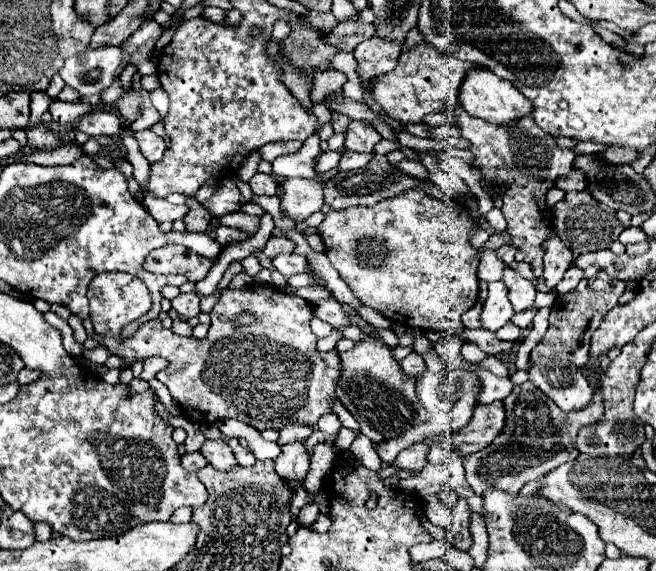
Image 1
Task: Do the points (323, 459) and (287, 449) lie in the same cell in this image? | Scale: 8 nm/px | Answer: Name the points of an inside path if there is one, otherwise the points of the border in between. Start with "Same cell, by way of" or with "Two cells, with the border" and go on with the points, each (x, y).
Two cells, with the border (313, 453), (311, 468), (308, 475), (304, 478), (303, 487), (309, 495), (316, 495), (319, 491), (324, 491)

